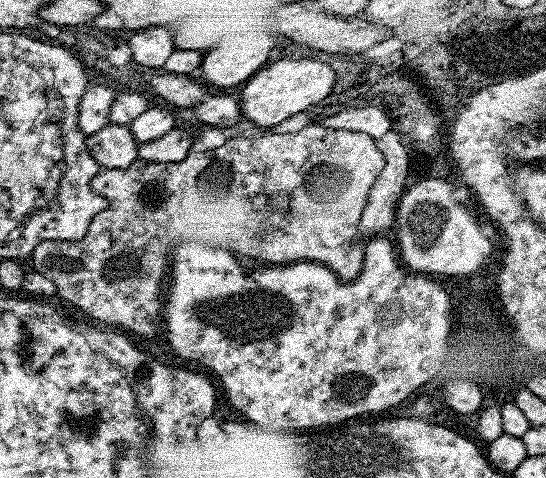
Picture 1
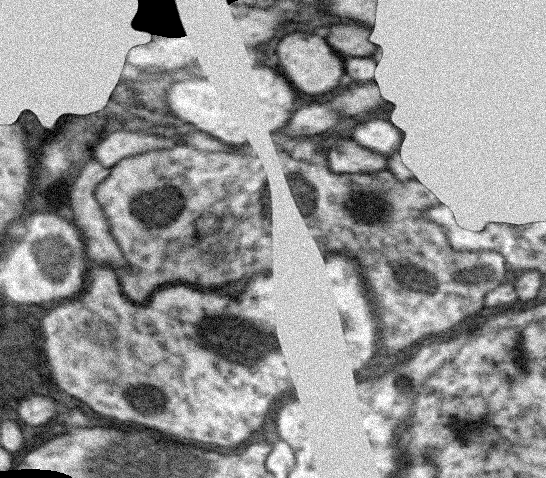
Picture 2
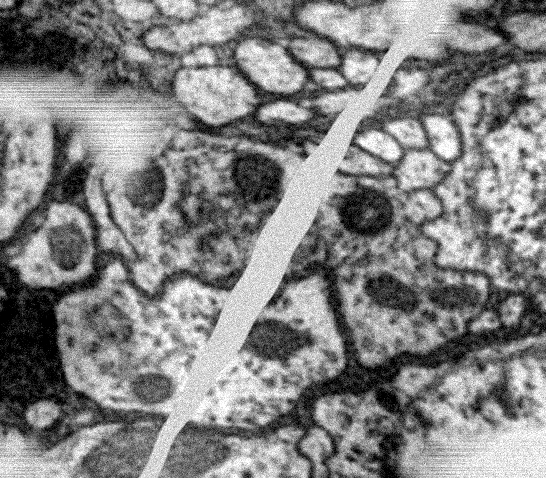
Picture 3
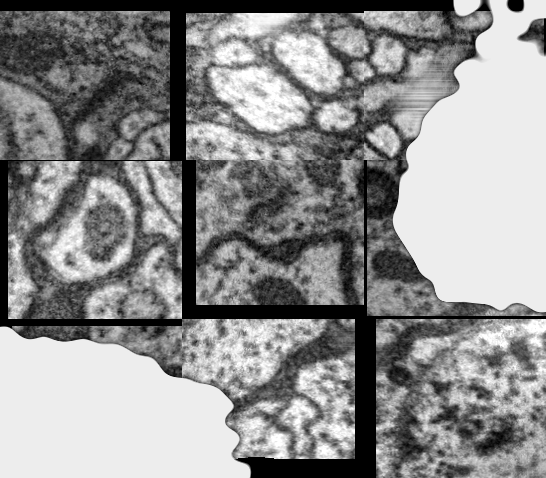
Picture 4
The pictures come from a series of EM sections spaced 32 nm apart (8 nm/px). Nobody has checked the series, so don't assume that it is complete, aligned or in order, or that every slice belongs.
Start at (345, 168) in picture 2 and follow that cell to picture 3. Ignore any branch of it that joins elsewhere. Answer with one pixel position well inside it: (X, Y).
(353, 161)

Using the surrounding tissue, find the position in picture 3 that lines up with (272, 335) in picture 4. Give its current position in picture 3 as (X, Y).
(287, 372)

